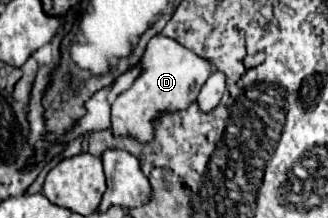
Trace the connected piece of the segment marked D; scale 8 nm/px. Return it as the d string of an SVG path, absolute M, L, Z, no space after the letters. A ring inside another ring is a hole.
M153 36L147 44L143 64L141 64L141 74L133 82L133 86L125 92L121 92L115 102L111 104L111 128L115 134L131 134L139 142L149 142L153 138L153 128L151 120L157 116L161 110L177 110L177 108L187 108L193 100L197 100L197 94L209 74L215 70L215 66L191 52L189 48L183 48L179 42L167 38L167 36Z

